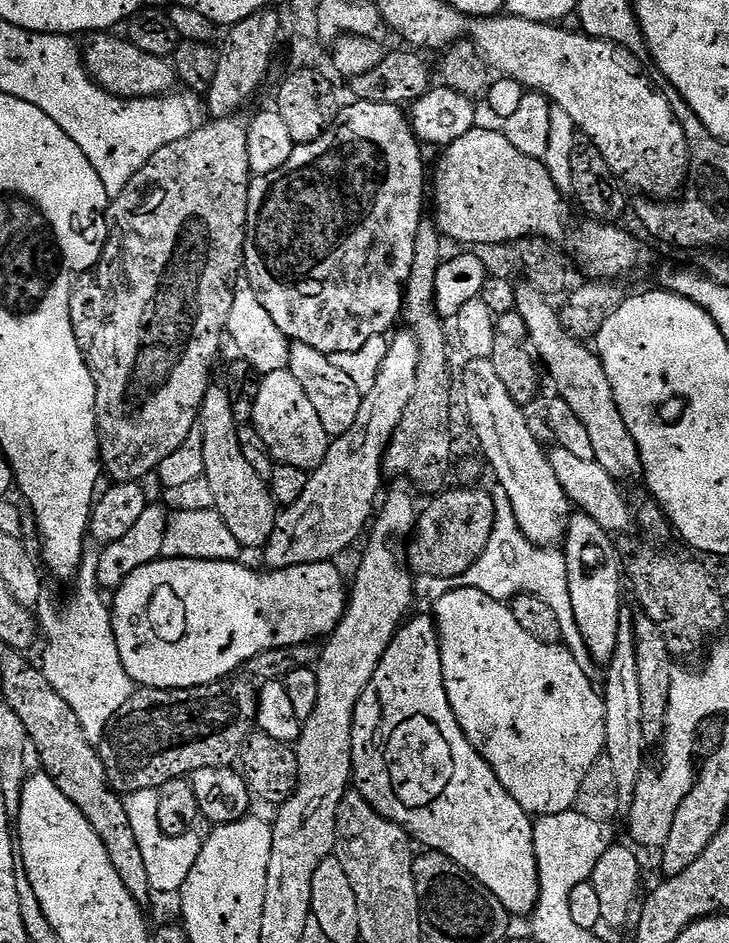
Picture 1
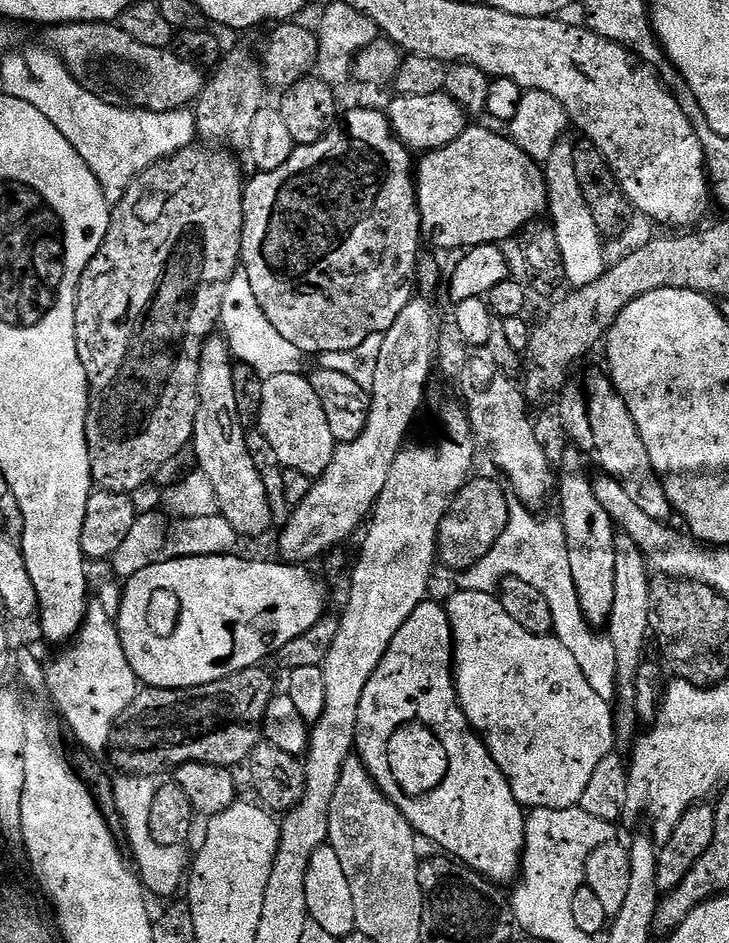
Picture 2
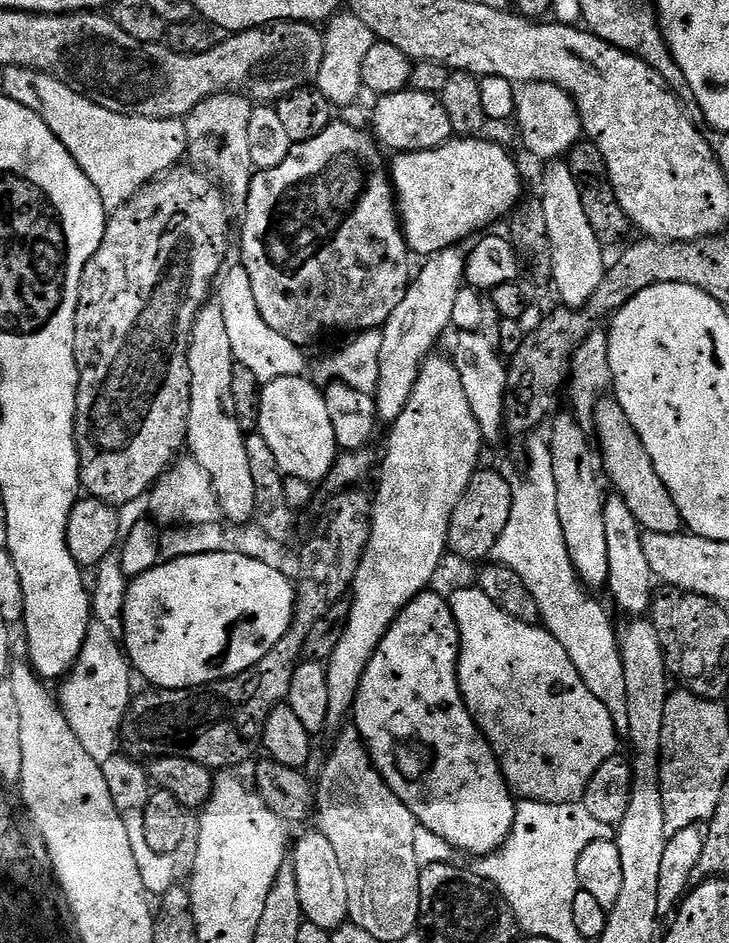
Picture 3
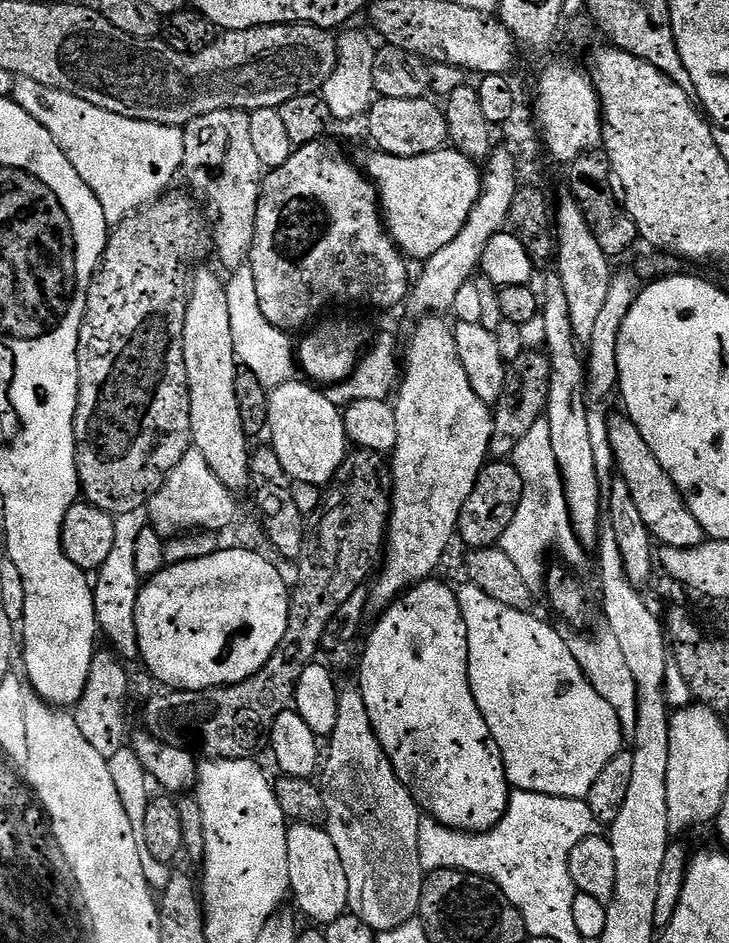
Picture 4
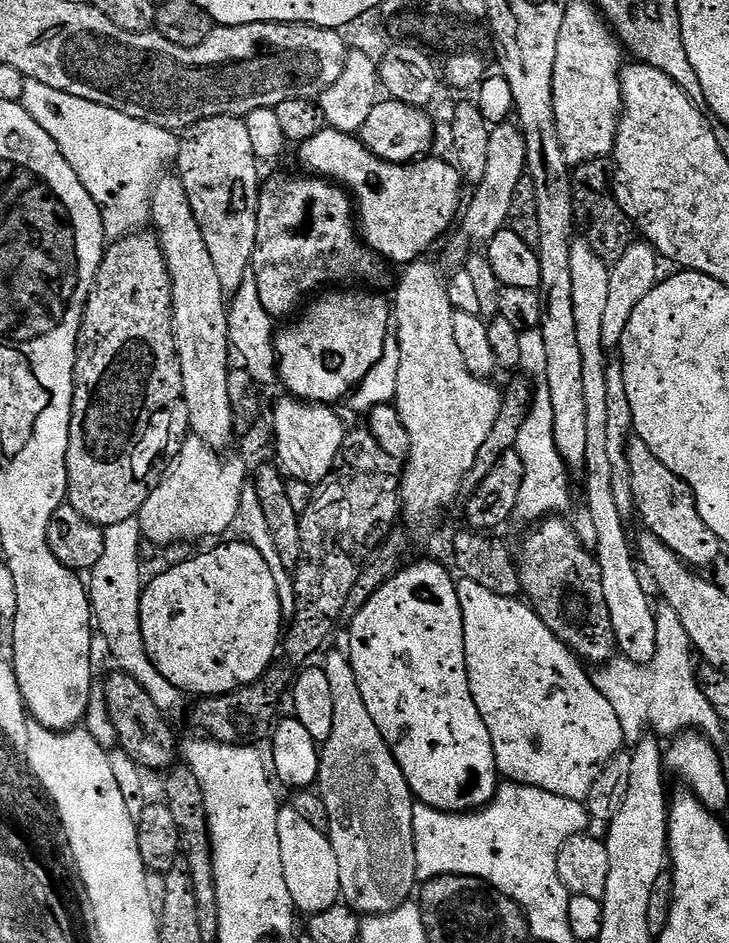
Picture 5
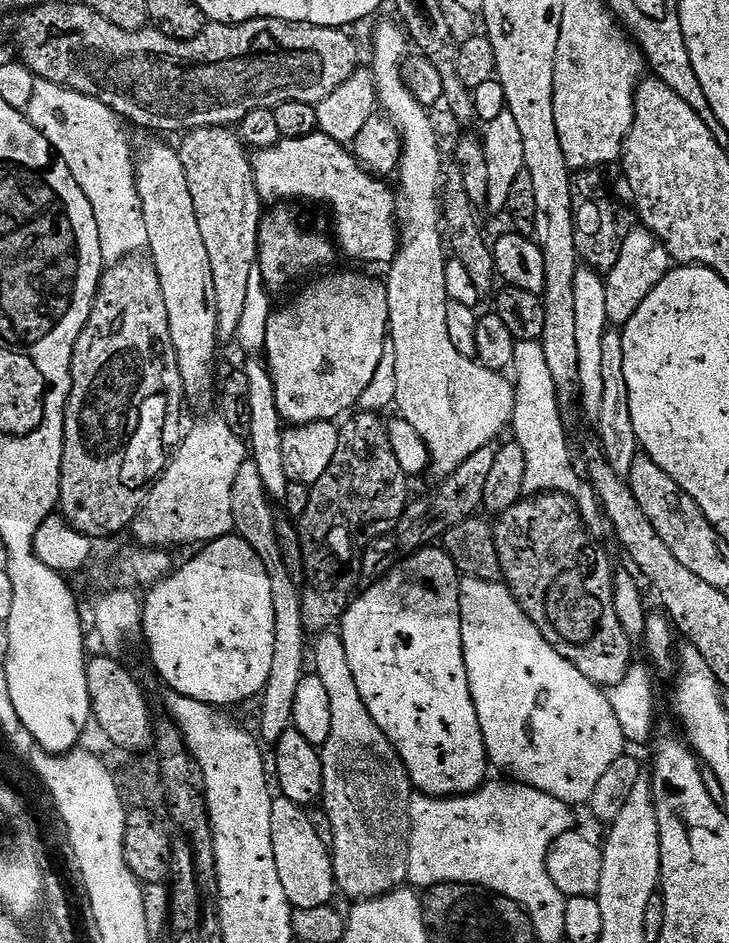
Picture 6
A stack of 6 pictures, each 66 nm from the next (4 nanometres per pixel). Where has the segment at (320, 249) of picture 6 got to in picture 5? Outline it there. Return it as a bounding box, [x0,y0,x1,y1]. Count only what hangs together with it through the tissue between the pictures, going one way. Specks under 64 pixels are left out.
[250,174,381,318]

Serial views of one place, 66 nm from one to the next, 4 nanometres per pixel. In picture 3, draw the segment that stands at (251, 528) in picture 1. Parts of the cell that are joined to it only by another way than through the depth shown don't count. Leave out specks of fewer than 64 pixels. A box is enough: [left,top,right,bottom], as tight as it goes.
[187,303,256,525]

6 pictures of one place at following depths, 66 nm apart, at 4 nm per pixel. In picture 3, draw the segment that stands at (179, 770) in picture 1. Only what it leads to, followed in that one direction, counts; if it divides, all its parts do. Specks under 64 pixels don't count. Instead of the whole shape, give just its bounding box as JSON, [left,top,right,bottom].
[122,490,373,770]

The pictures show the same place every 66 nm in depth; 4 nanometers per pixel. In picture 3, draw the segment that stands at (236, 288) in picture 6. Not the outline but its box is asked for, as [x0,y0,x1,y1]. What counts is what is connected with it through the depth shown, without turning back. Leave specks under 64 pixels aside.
[183,92,254,201]

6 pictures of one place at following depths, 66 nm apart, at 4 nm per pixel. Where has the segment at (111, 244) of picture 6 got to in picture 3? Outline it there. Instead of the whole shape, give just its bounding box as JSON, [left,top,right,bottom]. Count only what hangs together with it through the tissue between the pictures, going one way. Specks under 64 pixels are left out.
[3,68,188,213]

